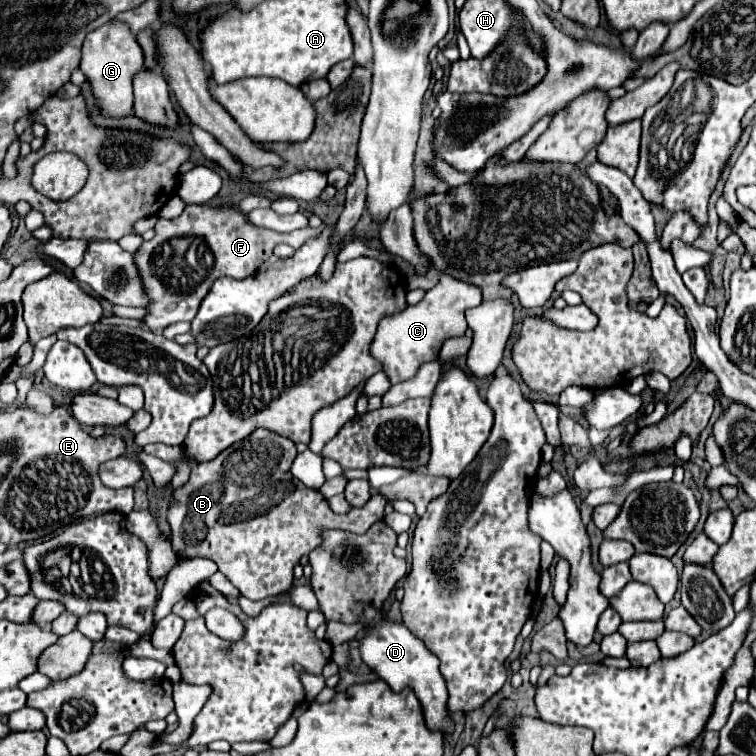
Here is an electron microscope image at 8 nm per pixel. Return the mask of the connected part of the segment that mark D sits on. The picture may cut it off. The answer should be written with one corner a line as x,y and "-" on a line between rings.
372,606
364,608
364,614
360,618
362,622
374,622
374,628
364,636
362,644
360,644
360,654
362,660
378,672
378,676
390,684
392,690
400,692
404,688
412,688
422,704
424,710
424,718
426,718
426,726
432,732
440,732
444,736
454,732
454,720
450,718
450,710
448,710
448,690
444,684
444,678
438,670
438,658
426,650
426,646
422,644
422,640
418,640
416,636
410,634
410,630
404,624
392,624
386,622
382,618
382,614
378,610
372,610

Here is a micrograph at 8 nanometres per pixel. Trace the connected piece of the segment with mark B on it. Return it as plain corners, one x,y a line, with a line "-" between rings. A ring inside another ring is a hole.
258,428
246,440
228,446
214,460
196,464
192,468
190,480
184,486
172,490
172,500
166,516
172,530
170,544
178,558
210,558
218,564
218,570
226,574
228,580
240,590
242,596
248,600
262,600
292,586
294,566
304,554
318,546
322,528
340,528
362,534
382,518
386,498
380,494
374,494
362,508
352,508
346,514
332,512
326,498
318,490
302,486
302,482
290,474
290,464
294,458
296,446
292,440

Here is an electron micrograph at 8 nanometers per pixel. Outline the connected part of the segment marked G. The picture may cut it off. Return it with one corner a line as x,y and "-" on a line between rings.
108,22
106,26
100,26
100,30
94,30
86,36
86,42
82,46
82,60
80,70
86,76
92,94
96,98
96,108
102,116
130,116
132,114
132,80
142,70
142,48
134,42
134,34
126,24
120,22

